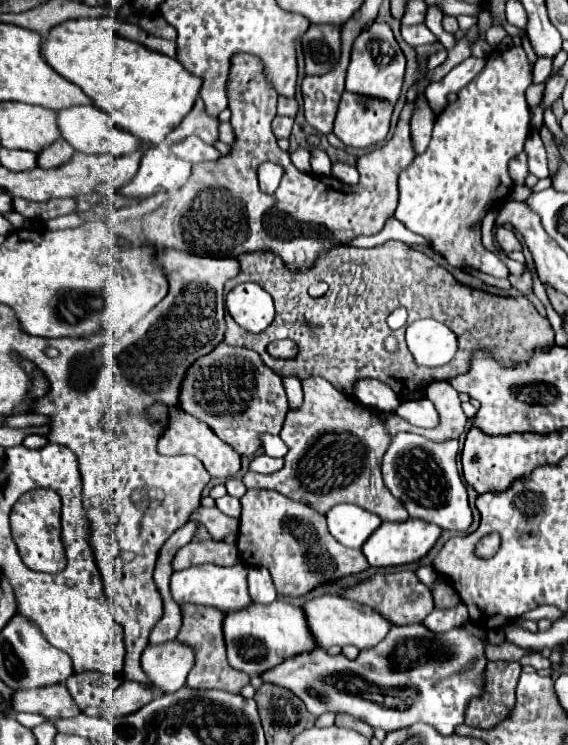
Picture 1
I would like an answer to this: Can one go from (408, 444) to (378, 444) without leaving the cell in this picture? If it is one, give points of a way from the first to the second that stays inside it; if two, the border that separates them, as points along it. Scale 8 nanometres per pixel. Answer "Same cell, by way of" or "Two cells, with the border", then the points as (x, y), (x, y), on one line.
Two cells, with the border (381, 472), (381, 458), (384, 458), (389, 444), (392, 444), (392, 439), (396, 435), (408, 432), (424, 436), (426, 439), (436, 443)

